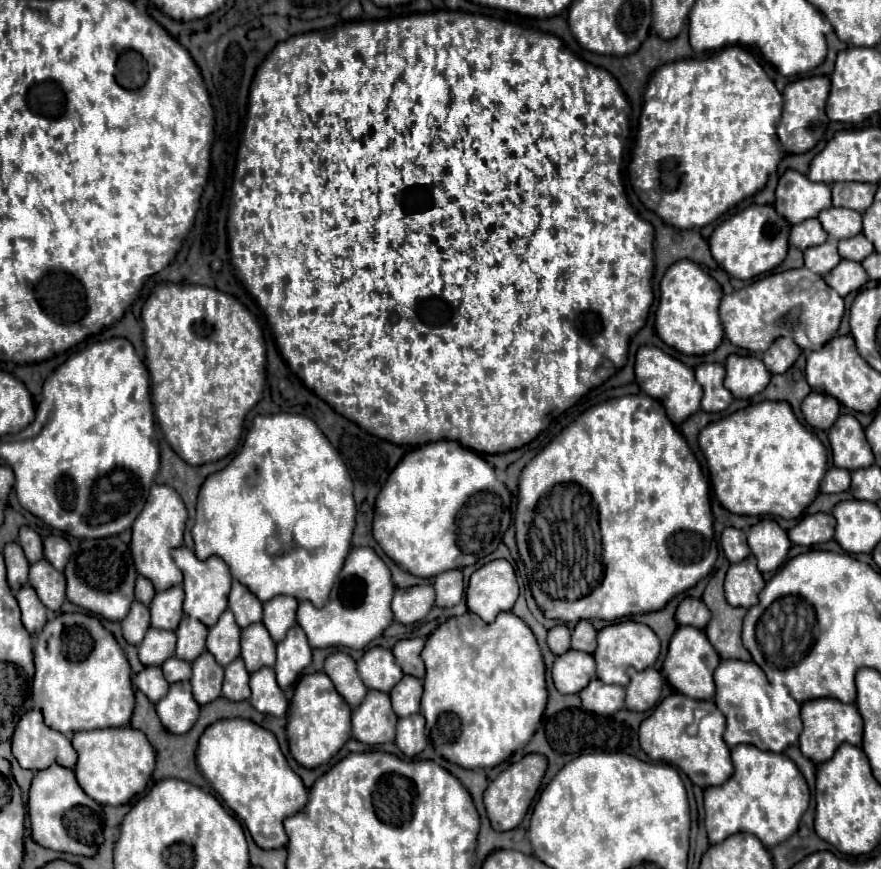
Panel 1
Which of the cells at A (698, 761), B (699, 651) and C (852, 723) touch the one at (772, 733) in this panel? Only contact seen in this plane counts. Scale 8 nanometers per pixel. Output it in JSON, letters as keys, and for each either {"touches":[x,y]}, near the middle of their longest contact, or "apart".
{"A":{"touches":[725,723]},"B":{"touches":[714,681]},"C":{"touches":[801,726]}}

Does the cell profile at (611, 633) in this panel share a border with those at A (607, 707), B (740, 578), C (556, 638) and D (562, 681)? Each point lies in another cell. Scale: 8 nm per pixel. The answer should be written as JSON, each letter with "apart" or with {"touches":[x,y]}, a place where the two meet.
{"A":{"touches":[609,682]},"B":"apart","C":"apart","D":{"touches":[595,665]}}

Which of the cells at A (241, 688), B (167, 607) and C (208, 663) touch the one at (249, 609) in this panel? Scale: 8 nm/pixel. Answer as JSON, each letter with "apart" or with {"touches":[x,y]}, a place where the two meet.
{"A":"apart","B":"apart","C":"apart"}

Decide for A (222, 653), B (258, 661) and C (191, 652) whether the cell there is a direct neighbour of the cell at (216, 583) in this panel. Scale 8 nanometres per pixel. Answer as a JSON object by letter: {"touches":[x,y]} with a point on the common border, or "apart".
{"A":{"touches":[218,619]},"B":"apart","C":{"touches":[198,619]}}

